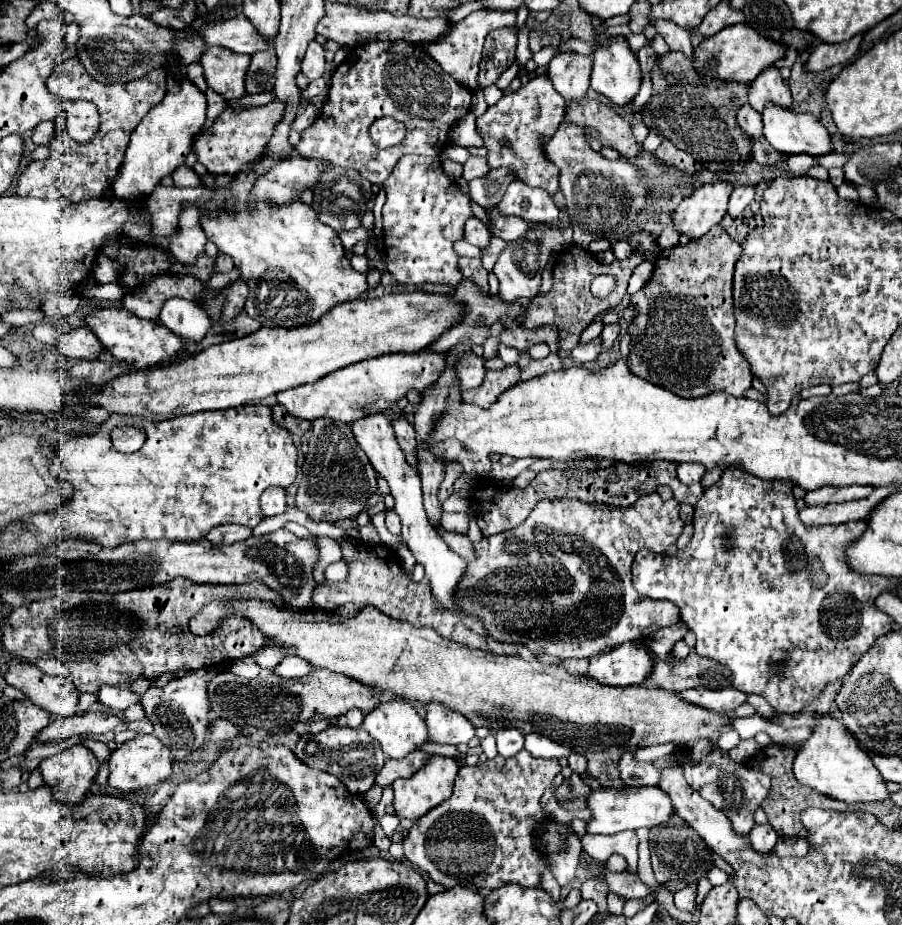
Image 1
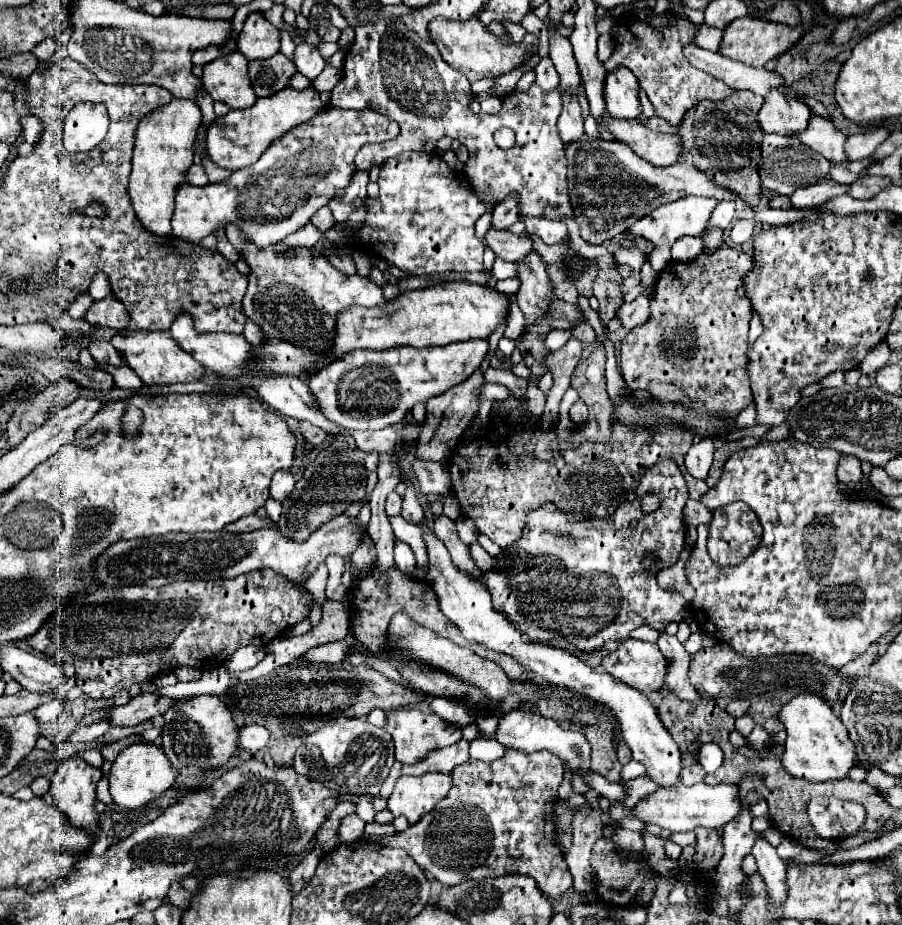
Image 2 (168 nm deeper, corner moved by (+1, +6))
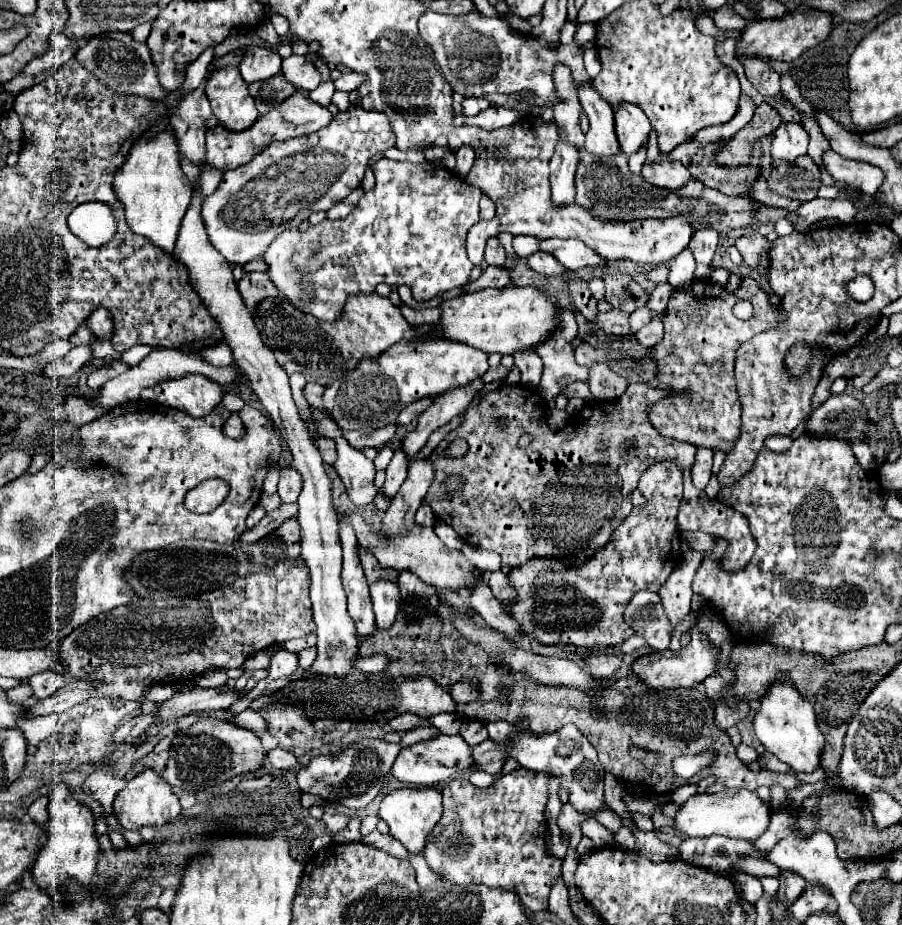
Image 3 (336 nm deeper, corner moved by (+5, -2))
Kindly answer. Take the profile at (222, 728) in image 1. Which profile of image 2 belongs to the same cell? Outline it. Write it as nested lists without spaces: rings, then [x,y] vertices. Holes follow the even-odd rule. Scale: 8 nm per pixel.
[[[240,725],[239,746],[254,755],[268,745],[270,733],[262,725]]]

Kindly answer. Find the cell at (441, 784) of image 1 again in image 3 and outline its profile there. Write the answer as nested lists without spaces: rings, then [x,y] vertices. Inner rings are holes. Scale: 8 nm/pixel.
[[[404,787],[388,793],[382,799],[378,815],[388,823],[390,835],[398,839],[410,853],[422,853],[422,849],[426,847],[428,833],[432,833],[432,829],[442,817],[442,795],[430,787],[422,787],[422,789]]]

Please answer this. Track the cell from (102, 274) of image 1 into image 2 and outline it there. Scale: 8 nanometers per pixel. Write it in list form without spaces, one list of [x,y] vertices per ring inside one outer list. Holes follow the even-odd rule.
[[[96,273],[96,275],[92,277],[92,283],[90,283],[90,287],[88,287],[88,293],[90,293],[96,301],[100,301],[100,299],[112,295],[108,277],[104,277],[104,273]]]

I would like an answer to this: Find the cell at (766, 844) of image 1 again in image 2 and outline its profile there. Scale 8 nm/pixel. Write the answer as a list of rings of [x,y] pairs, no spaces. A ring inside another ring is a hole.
[[[756,839],[752,847],[752,855],[758,863],[758,873],[764,877],[768,885],[768,893],[772,903],[780,903],[786,897],[786,863],[776,855],[776,847],[766,839]]]

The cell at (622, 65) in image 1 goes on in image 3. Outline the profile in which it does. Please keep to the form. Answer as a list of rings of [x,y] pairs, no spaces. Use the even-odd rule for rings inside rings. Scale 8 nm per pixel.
[[[622,103],[616,107],[614,117],[616,117],[616,135],[620,141],[620,149],[626,155],[632,155],[640,147],[648,145],[648,135],[652,127],[644,111],[640,111],[640,107]]]

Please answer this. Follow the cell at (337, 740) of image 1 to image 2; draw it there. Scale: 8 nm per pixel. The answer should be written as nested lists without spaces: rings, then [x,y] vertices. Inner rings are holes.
[[[348,719],[344,723],[328,723],[318,731],[304,735],[302,745],[294,755],[294,769],[300,775],[326,783],[332,791],[378,795],[384,779],[394,763],[392,739],[382,727],[374,727],[368,721]]]

